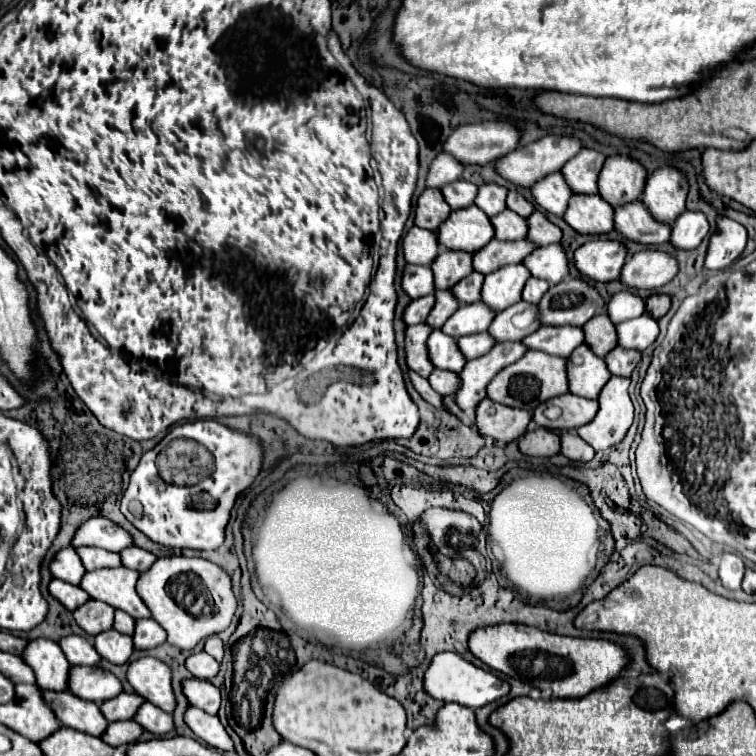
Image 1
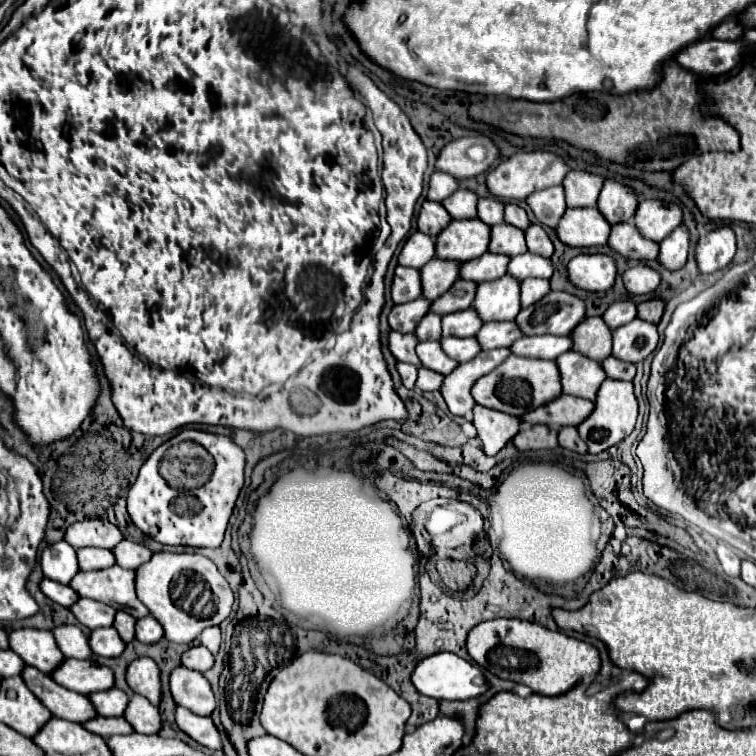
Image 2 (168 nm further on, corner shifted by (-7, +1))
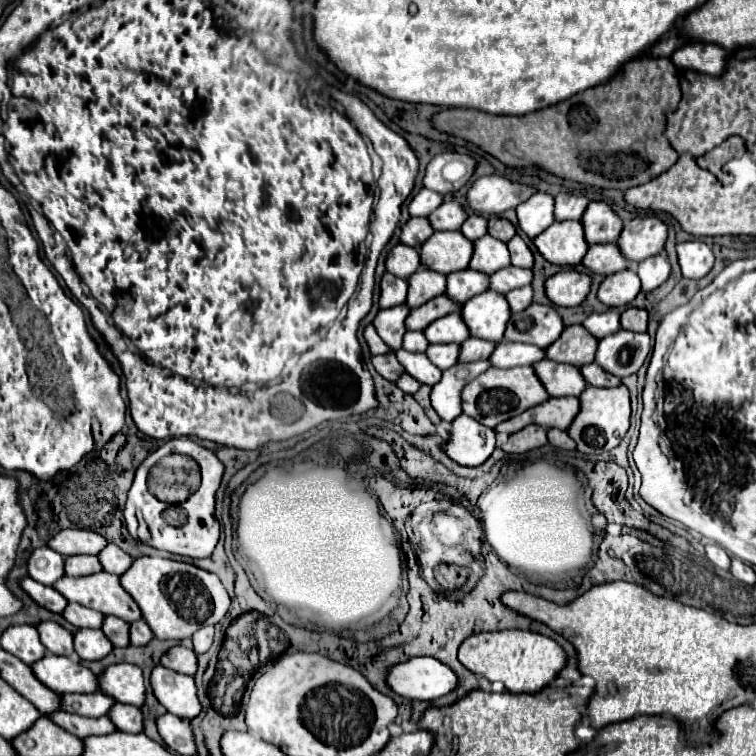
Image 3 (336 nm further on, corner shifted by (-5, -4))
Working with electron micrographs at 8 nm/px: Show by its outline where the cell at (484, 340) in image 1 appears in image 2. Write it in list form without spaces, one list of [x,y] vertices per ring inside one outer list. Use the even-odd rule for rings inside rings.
[[[441,338],[439,344],[443,352],[457,362],[467,362],[481,350],[475,338]]]

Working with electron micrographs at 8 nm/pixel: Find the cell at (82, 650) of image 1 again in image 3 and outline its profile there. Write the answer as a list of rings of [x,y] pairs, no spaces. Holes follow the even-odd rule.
[[[43,621],[37,625],[41,643],[51,651],[53,655],[65,655],[65,657],[75,657],[75,647],[73,647],[73,635],[61,627],[55,621]]]

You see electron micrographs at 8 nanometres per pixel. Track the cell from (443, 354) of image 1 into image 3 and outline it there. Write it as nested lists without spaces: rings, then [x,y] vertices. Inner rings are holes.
[[[399,349],[395,355],[403,363],[405,371],[411,373],[411,377],[415,377],[417,381],[421,381],[425,385],[435,385],[443,373],[439,367],[435,367],[429,361],[429,357],[425,353],[409,353],[405,349]]]

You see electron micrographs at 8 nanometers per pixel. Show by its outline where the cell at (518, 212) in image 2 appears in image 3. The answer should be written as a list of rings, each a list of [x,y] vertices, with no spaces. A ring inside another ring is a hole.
[[[495,215],[495,217],[489,219],[489,233],[493,237],[497,237],[497,239],[501,239],[501,241],[507,243],[517,231],[515,231],[515,227],[513,227],[513,223],[509,219]]]

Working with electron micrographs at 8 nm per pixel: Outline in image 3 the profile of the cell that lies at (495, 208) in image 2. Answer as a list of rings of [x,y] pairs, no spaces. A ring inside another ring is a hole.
[[[473,213],[473,215],[469,215],[469,219],[463,223],[461,231],[463,231],[463,235],[465,235],[467,239],[475,241],[475,239],[487,235],[487,219],[485,219],[483,215]]]

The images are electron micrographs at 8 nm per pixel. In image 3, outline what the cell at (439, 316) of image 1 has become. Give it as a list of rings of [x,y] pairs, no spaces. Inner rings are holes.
[[[407,331],[403,337],[403,349],[413,351],[413,353],[423,353],[427,349],[429,341],[423,337],[423,331]]]

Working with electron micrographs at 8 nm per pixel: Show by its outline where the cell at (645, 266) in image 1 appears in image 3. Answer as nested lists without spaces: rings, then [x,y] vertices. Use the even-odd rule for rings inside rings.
[[[633,269],[619,271],[615,275],[607,275],[601,283],[597,297],[609,307],[629,305],[641,293],[641,281]]]

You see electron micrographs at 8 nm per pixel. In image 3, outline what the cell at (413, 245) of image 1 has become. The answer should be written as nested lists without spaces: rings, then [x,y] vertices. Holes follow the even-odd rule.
[[[395,245],[385,261],[387,265],[387,271],[401,277],[401,279],[407,279],[411,277],[411,273],[415,273],[419,267],[421,267],[421,257],[419,257],[419,249],[415,247],[409,247],[409,245]]]

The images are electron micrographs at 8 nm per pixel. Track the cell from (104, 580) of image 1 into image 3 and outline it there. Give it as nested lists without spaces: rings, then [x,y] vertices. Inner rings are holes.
[[[107,571],[87,577],[61,577],[61,581],[55,583],[55,589],[67,601],[91,607],[95,611],[101,611],[103,615],[119,613],[115,617],[121,617],[127,623],[141,619],[139,605],[123,589],[119,577]]]

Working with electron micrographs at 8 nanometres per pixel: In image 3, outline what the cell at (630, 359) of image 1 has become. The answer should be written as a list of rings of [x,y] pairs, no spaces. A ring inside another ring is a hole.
[[[589,363],[589,365],[583,365],[581,367],[581,373],[585,377],[585,381],[593,387],[615,387],[615,385],[621,385],[621,379],[607,373],[605,369],[599,369],[599,365],[595,363]]]

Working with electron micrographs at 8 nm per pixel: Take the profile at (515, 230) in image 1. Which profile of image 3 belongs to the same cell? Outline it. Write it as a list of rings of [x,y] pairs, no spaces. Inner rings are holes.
[[[485,235],[479,241],[475,241],[475,253],[469,263],[471,269],[491,275],[509,265],[511,265],[511,253],[507,253],[507,243],[495,239],[491,235]]]

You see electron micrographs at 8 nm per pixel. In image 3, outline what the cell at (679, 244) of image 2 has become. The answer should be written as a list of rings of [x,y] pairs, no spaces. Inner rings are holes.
[[[659,253],[639,263],[637,275],[641,279],[641,291],[653,291],[671,277],[671,263],[667,253]]]

